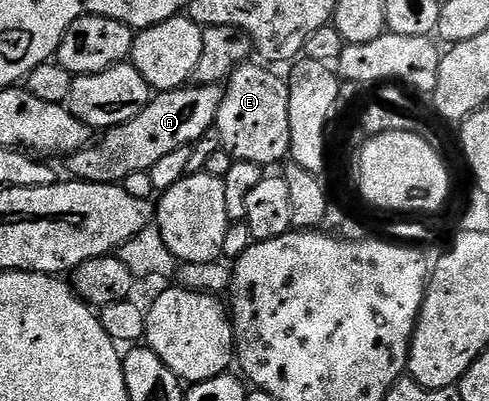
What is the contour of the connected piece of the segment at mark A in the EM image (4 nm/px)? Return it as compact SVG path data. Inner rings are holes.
M196 83L172 89L170 93L158 92L135 119L116 125L102 136L105 137L102 141L94 140L86 149L72 153L67 158L68 176L79 181L116 185L123 183L127 175L149 172L163 155L171 155L171 151L184 145L192 146L216 126L222 92L221 85Z

